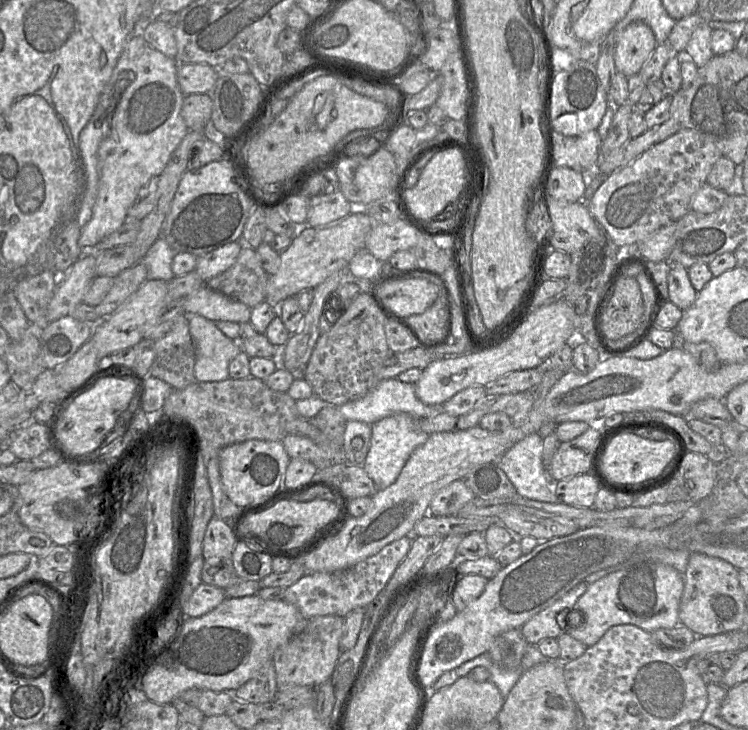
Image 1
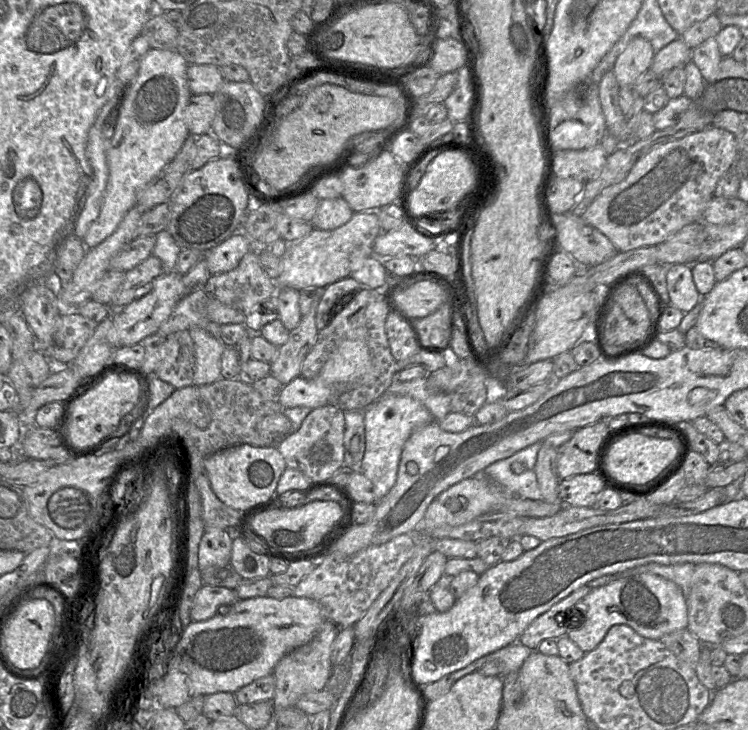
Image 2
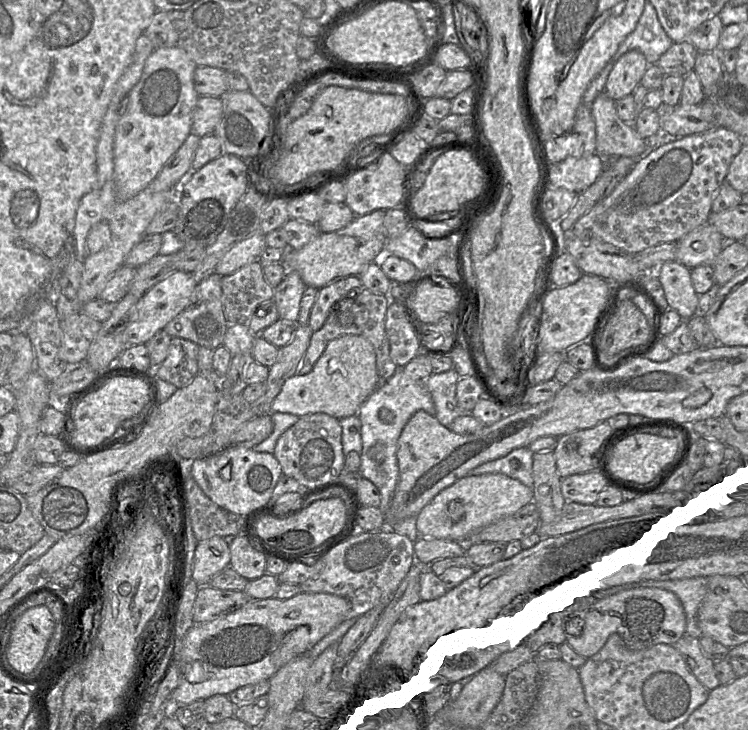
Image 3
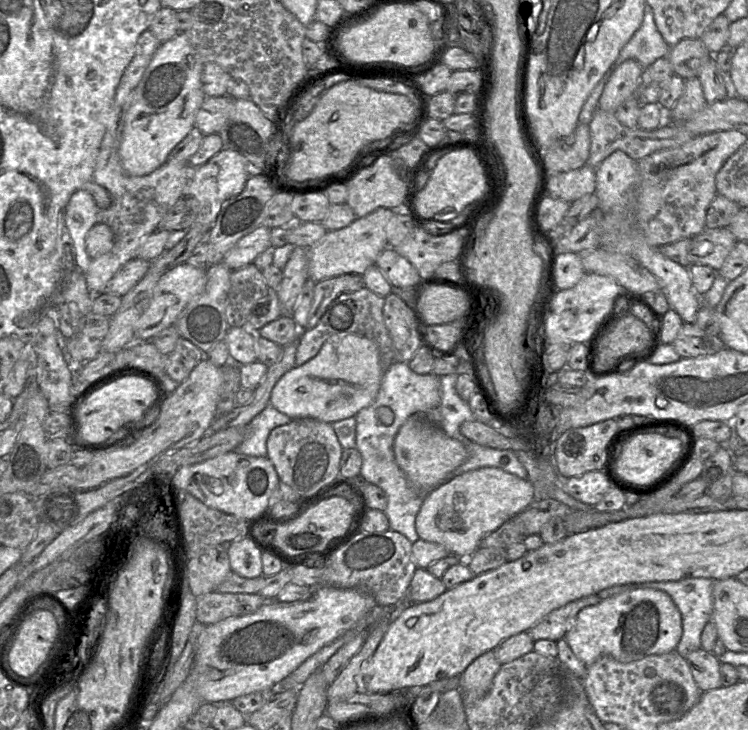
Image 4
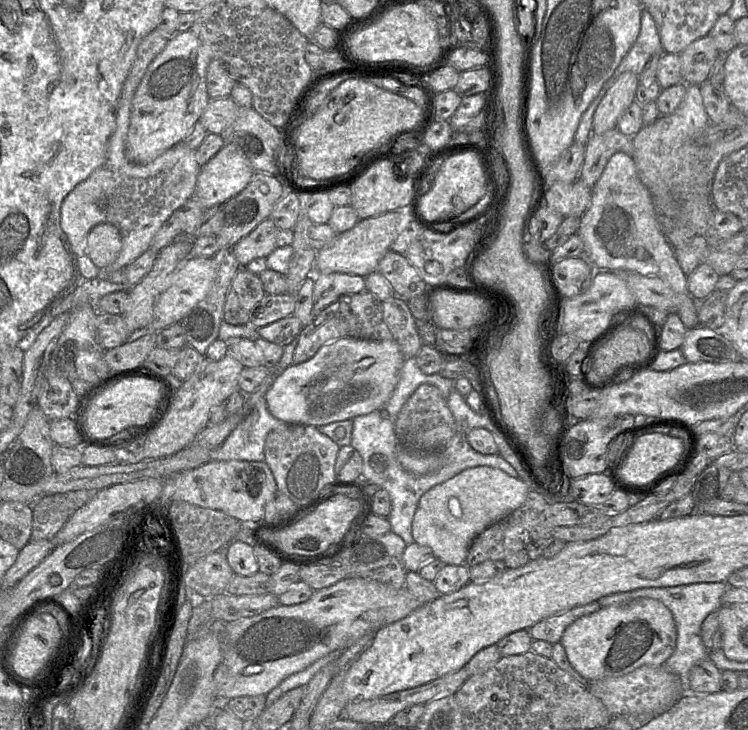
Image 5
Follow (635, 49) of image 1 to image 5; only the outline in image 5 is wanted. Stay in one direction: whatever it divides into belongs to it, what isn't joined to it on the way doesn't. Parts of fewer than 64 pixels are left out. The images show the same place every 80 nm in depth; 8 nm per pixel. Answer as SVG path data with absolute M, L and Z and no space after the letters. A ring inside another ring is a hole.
M621 74L598 104L592 121L592 133L603 134L616 127L621 114L635 101L639 76Z

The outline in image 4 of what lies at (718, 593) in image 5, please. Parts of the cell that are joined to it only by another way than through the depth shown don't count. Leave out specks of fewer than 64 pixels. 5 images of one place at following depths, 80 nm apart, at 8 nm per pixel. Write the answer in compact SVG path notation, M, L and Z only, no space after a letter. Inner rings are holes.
M684 578L676 581L644 582L635 584L616 585L603 589L597 593L600 599L606 599L620 593L636 589L657 589L667 593L679 609L682 619L682 635L675 650L684 659L687 655L701 648L701 633L705 625L711 620L713 613L713 585L709 578Z

